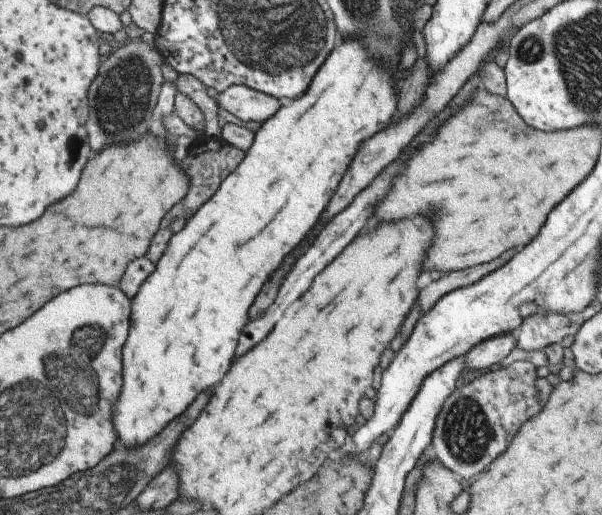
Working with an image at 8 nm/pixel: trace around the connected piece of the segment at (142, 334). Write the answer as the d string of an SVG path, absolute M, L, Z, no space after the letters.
M352 40L351 42L338 41L336 47L329 53L327 61L321 65L317 75L313 77L313 83L309 85L307 91L293 101L284 102L281 110L277 111L276 115L263 122L261 128L254 135L254 143L246 152L237 170L233 171L233 174L230 174L221 183L217 193L193 215L193 218L189 219L189 223L183 227L182 231L179 231L177 234L173 233L165 255L159 259L159 263L155 265L155 271L149 275L149 279L139 289L139 293L133 297L133 307L131 307L130 312L131 327L129 327L127 343L123 347L123 387L121 387L121 393L119 393L119 397L117 397L117 401L115 401L113 409L111 409L117 441L123 447L141 447L147 441L151 441L165 425L169 425L175 417L179 417L195 401L195 397L201 391L217 385L223 379L223 375L231 367L235 349L237 349L237 339L241 337L241 329L249 321L249 307L253 305L253 301L259 295L261 287L265 285L269 275L281 265L281 259L287 253L291 253L301 243L301 239L307 235L307 231L317 223L319 215L323 213L323 209L327 207L331 195L335 193L343 173L347 171L349 163L353 161L353 155L355 155L359 143L363 139L375 135L377 131L381 132L395 117L398 101L393 91L393 74L396 72L396 66L399 65L401 54L394 62L394 65L389 70L385 70L377 66L376 62L373 62L370 58L367 59L368 54L365 55L365 51L361 51L361 43L360 40Z

